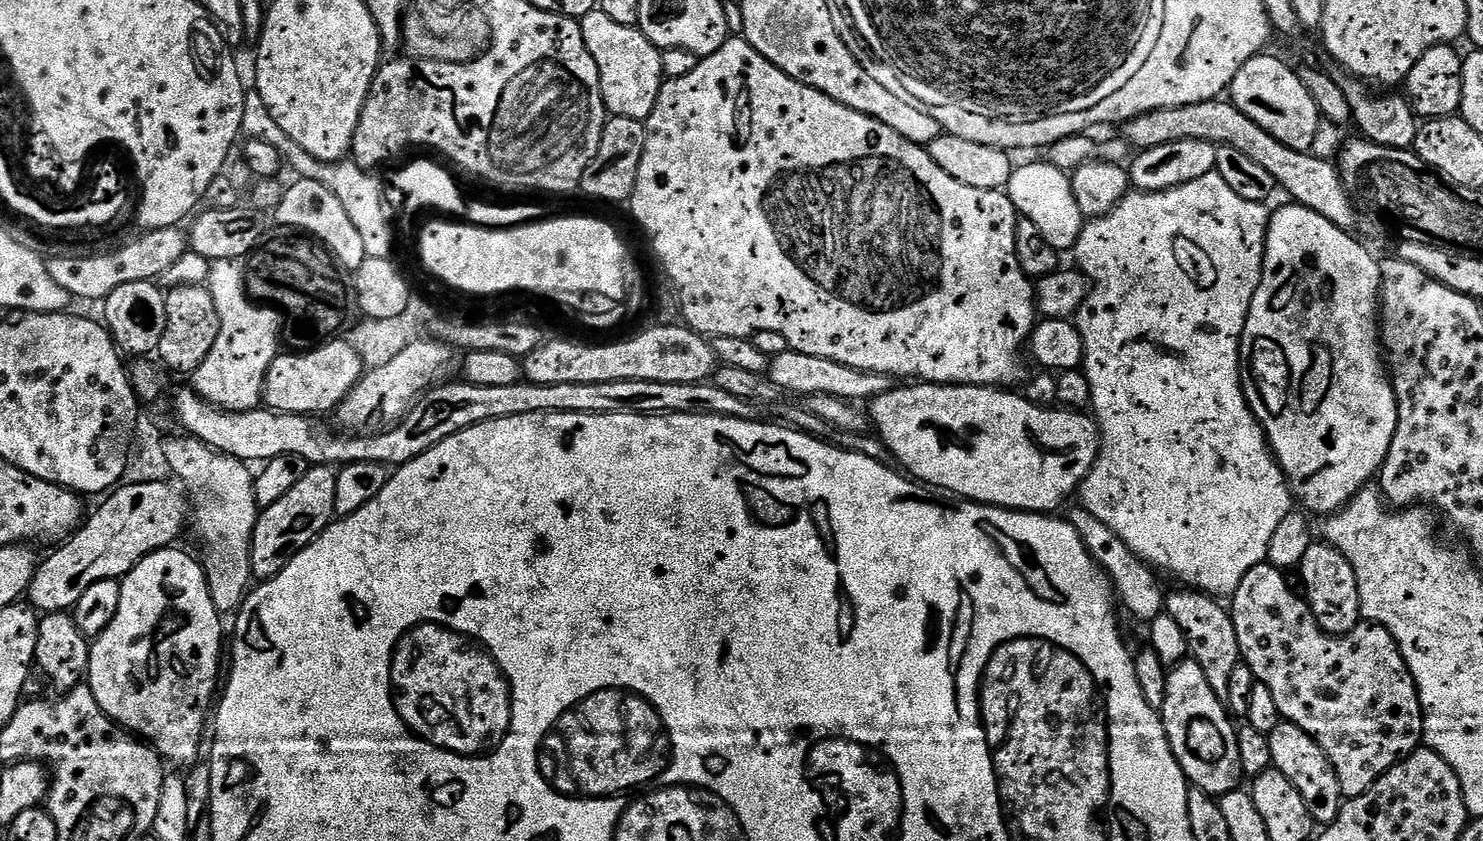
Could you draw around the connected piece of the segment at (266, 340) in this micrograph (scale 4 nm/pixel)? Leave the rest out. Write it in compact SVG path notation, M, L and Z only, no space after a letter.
M235 260L211 261L212 269L208 275L208 293L214 298L214 306L218 310L220 329L218 338L214 338L214 346L210 354L191 373L191 387L215 408L223 408L225 412L249 412L252 408L261 407L264 395L264 383L268 377L270 366L278 359L276 352L280 348L281 313L271 306L257 306L250 299L244 287L244 269Z

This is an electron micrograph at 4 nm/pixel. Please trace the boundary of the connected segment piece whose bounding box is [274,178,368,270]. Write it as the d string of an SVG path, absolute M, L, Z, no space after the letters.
M299 178L293 181L293 184L289 183L285 187L282 198L274 209L274 217L276 216L277 222L285 224L288 228L297 228L300 231L297 233L307 234L313 241L319 242L331 253L341 269L360 268L362 262L368 259L366 246L358 234L358 229L354 227L354 222L350 222L349 216L346 215L342 202L338 202L338 198L334 198L334 193L326 190L322 182Z

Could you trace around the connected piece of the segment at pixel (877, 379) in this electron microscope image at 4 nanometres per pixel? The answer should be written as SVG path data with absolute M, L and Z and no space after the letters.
M791 350L771 357L766 375L780 388L781 393L807 398L810 396L836 396L849 402L870 402L894 387L893 377L877 372L842 366L842 362L830 362L830 358L814 358L810 354Z

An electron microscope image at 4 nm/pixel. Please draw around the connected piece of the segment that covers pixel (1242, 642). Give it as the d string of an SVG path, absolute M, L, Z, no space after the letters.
M1272 562L1254 566L1254 570L1250 570L1250 574L1246 574L1246 578L1242 578L1242 582L1230 597L1230 611L1234 622L1234 634L1238 634L1241 661L1248 664L1252 673L1256 675L1257 681L1264 684L1266 690L1270 690L1270 694L1274 694L1274 703L1278 705L1281 717L1287 723L1306 730L1306 734L1310 734L1310 738L1314 738L1314 742L1318 742L1318 746L1322 746L1326 758L1330 758L1330 762L1334 766L1334 774L1338 774L1338 786L1342 790L1345 800L1364 796L1366 790L1370 790L1370 786L1374 786L1374 782L1378 782L1378 778L1382 778L1382 774L1386 774L1391 768L1401 764L1410 753L1421 747L1424 739L1424 711L1420 705L1420 695L1394 638L1380 624L1361 622L1353 632L1346 636L1328 635L1318 626L1307 599L1303 595L1295 596L1292 593L1287 578L1272 565Z

